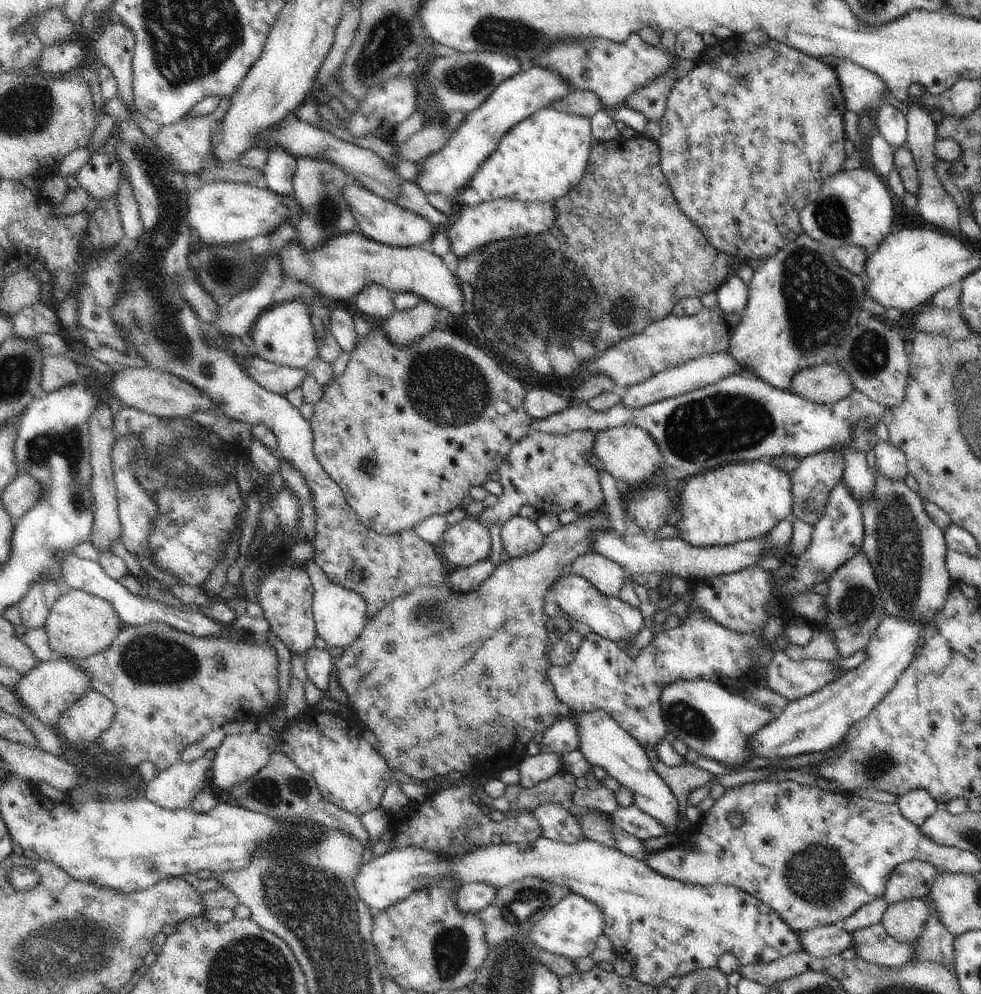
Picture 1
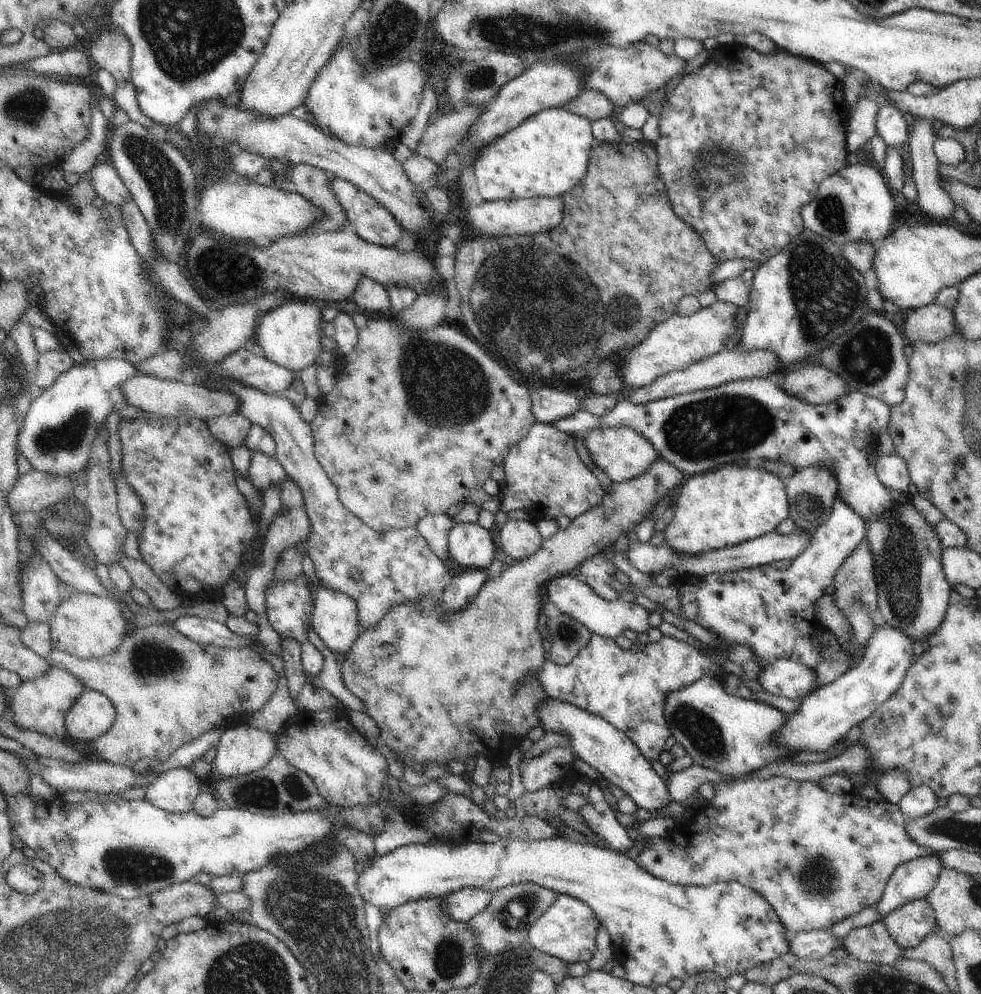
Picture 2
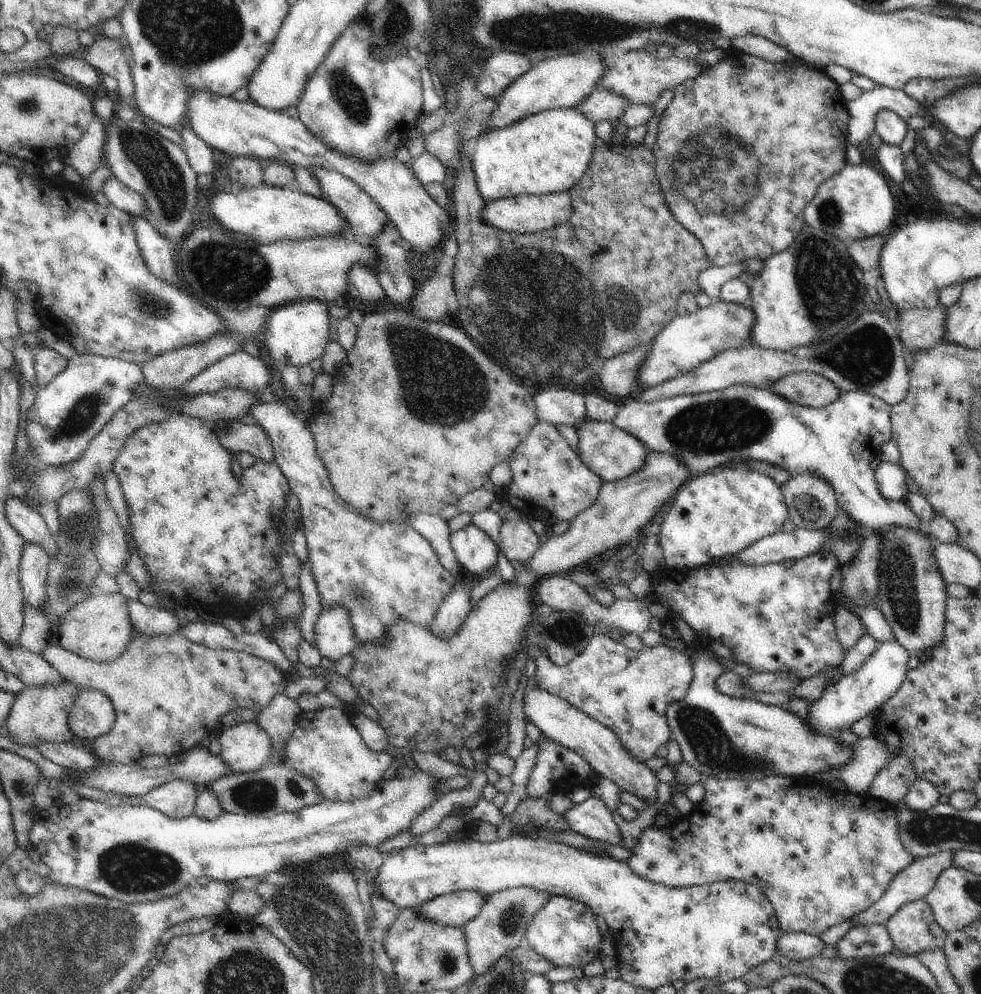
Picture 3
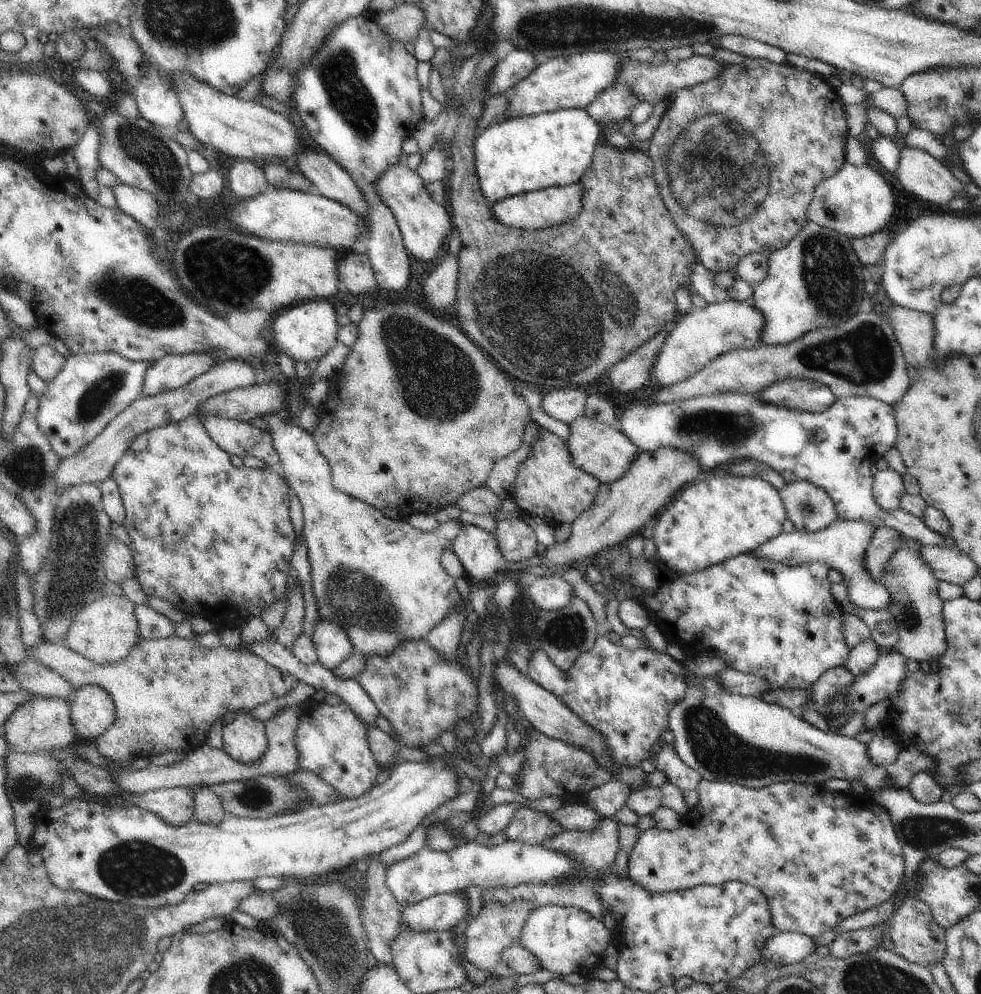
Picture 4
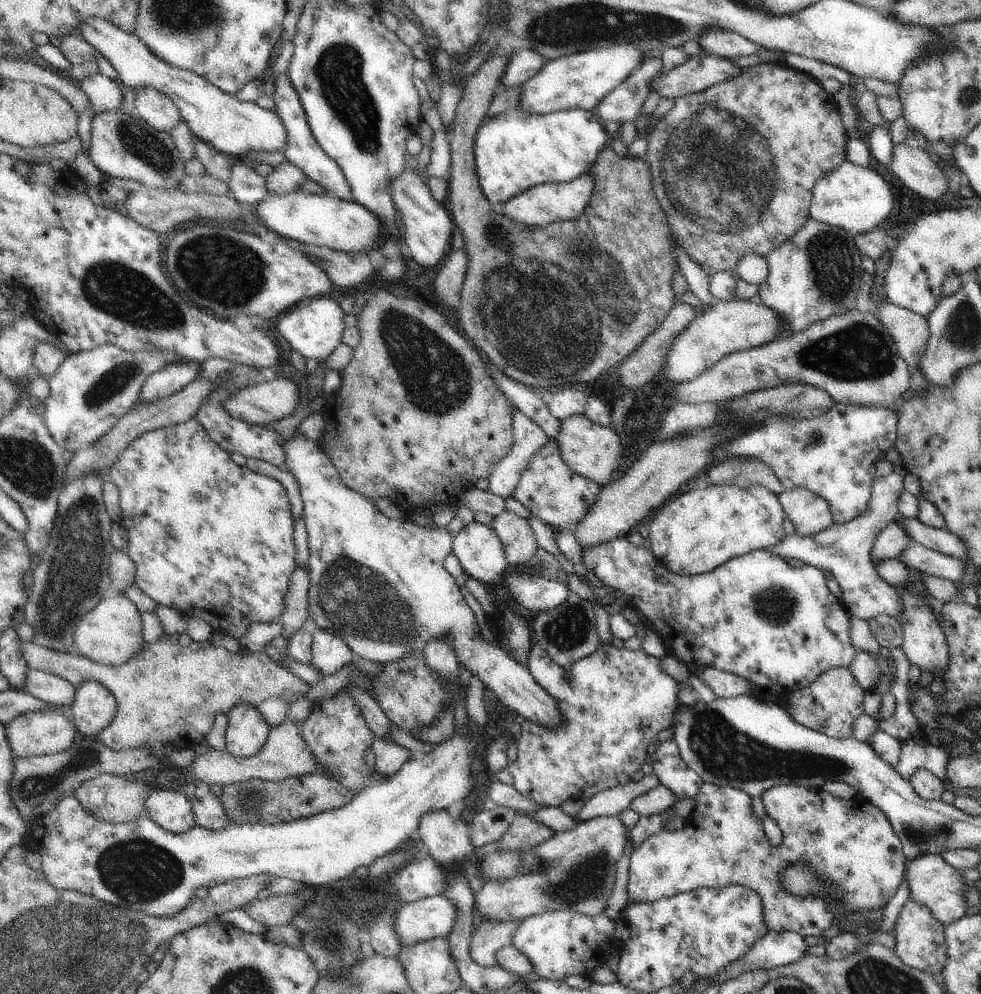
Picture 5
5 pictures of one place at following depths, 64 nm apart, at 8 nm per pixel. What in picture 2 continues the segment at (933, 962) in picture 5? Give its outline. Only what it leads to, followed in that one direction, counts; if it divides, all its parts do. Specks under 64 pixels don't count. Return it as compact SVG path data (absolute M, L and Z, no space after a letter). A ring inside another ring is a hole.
M927 900L909 902L897 910L893 910L883 924L887 926L889 936L901 950L917 948L929 934L935 932L937 920L933 908Z

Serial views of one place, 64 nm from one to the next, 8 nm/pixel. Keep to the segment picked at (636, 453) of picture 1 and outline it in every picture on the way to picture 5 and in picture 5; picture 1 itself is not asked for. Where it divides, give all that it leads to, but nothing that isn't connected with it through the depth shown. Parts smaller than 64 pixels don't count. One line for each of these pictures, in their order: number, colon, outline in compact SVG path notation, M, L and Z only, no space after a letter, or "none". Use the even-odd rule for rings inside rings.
2: M595 428L587 432L583 438L589 458L611 482L623 482L643 474L649 468L649 464L659 456L651 442L631 428Z
3: M585 420L585 424L575 428L577 432L577 456L581 460L581 464L591 470L593 474L597 474L603 484L605 482L617 482L623 480L625 476L633 474L635 470L639 470L645 464L645 456L649 454L647 448L633 438L631 434L623 432L621 428L609 424L609 422L599 422L599 420Z
4: M583 416L567 424L567 428L569 428L569 436L565 440L565 446L569 450L571 464L597 478L601 484L611 484L619 480L639 454L639 448L625 434L621 434L617 426L607 426L603 422L595 422Z
5: M571 416L559 422L559 432L555 436L561 460L571 468L571 472L603 486L609 482L609 476L615 472L615 466L619 464L621 458L621 444L613 428L603 428L593 424L589 418L581 416Z

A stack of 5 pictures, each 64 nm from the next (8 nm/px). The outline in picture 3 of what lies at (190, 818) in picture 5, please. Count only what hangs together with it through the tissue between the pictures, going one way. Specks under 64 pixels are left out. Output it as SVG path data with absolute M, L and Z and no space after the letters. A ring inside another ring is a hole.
M169 782L165 786L155 788L153 792L139 800L143 800L149 808L173 820L183 820L193 814L197 794L199 794L197 786L191 786L187 782Z

